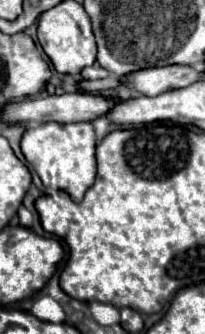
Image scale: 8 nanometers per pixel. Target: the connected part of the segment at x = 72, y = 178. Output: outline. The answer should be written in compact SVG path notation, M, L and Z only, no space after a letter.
M45 122L43 126L31 126L23 134L21 150L25 160L33 166L41 182L55 190L65 190L73 202L81 202L85 190L95 182L97 162L95 162L95 132L91 122Z

